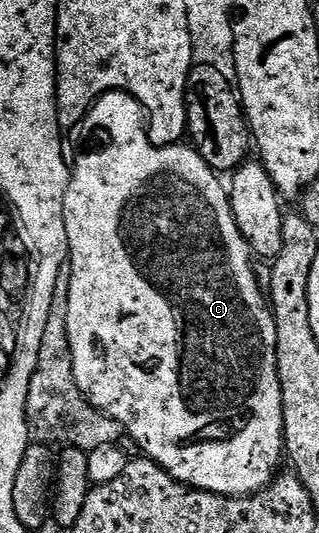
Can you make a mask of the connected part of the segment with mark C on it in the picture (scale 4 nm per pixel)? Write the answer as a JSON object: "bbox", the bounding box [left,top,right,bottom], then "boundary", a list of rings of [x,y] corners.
{"bbox":[65,92,285,496],"boundary":[[[106,92],[99,97],[87,110],[87,116],[83,119],[81,133],[83,140],[91,144],[88,148],[80,147],[75,154],[75,163],[71,165],[71,181],[69,190],[65,194],[65,234],[69,238],[69,267],[71,277],[69,278],[69,310],[67,311],[67,329],[69,330],[69,346],[73,350],[73,378],[77,378],[77,386],[81,394],[94,408],[99,408],[107,416],[112,416],[117,422],[121,422],[124,433],[131,435],[140,444],[142,455],[148,460],[154,460],[160,468],[164,468],[174,480],[180,480],[189,488],[198,488],[201,492],[214,492],[216,496],[249,496],[256,492],[263,491],[268,484],[272,483],[276,475],[275,467],[279,464],[279,459],[285,456],[285,441],[283,438],[283,395],[281,394],[281,382],[279,381],[279,371],[277,370],[277,326],[275,325],[275,314],[271,310],[268,297],[259,289],[259,280],[255,277],[255,268],[251,265],[253,253],[251,247],[245,242],[241,230],[235,221],[235,215],[231,209],[231,197],[228,189],[221,181],[220,173],[210,168],[201,158],[201,154],[195,151],[194,147],[186,143],[166,144],[157,147],[151,143],[147,137],[148,123],[142,106],[134,100],[127,92]]]}

